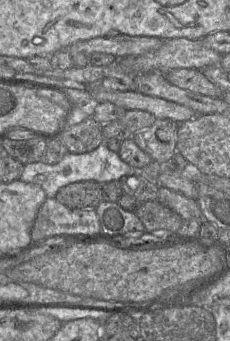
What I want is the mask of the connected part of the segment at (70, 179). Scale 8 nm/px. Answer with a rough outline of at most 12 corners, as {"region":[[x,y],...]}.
{"region":[[105,143],[55,164],[24,165],[20,180],[47,198],[84,181],[104,184],[134,171]]}

